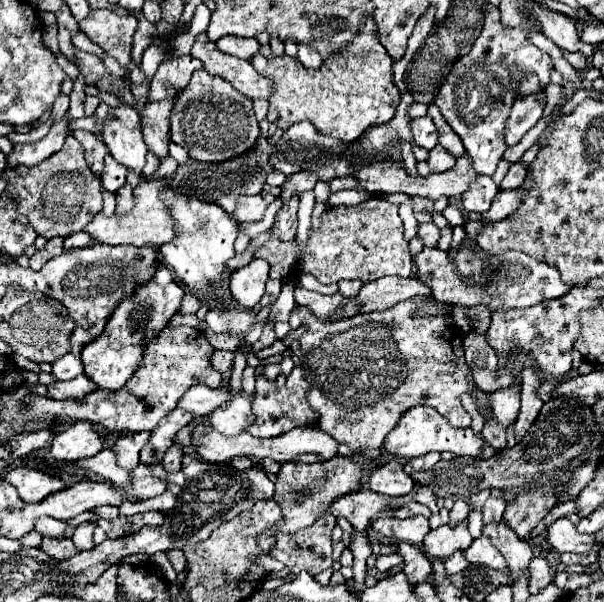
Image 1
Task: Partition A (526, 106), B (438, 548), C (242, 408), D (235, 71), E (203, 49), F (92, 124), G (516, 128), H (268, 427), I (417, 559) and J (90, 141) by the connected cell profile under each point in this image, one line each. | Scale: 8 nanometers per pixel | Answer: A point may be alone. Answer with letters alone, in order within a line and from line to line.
A G
B
C
D E
F
H
I
J

